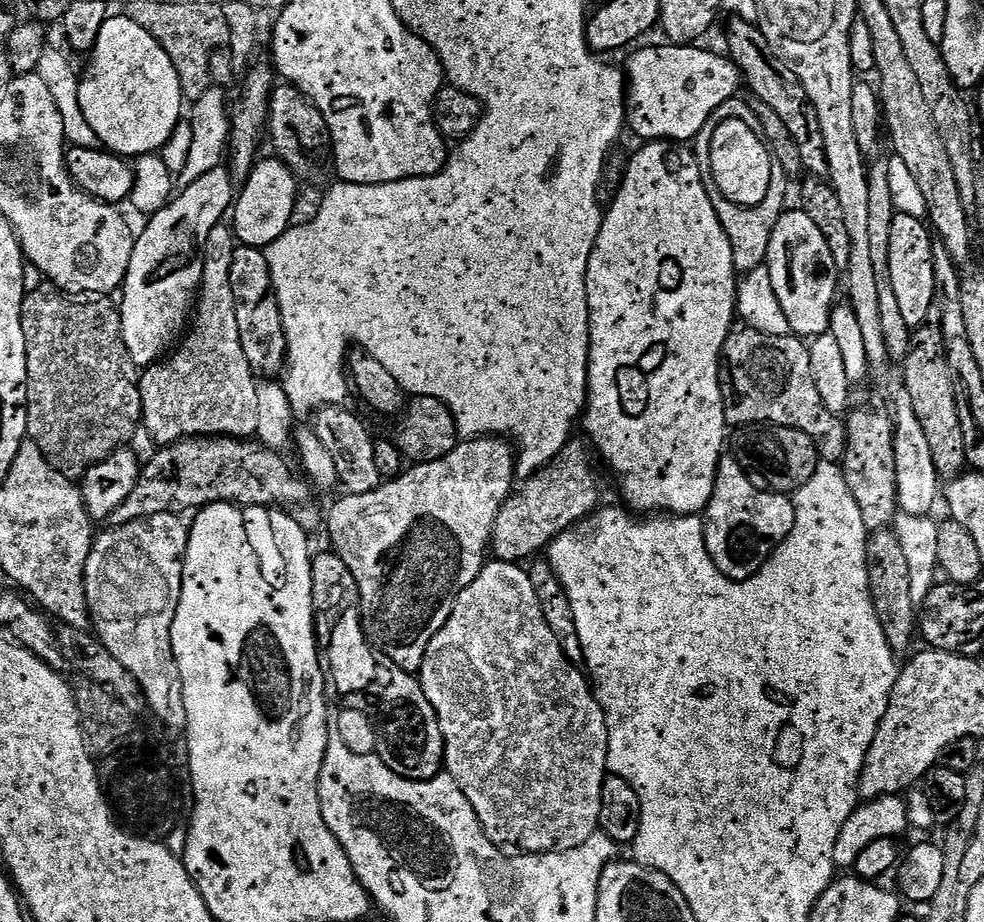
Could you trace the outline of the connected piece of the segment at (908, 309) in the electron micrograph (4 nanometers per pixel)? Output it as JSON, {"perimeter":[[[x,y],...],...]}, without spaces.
{"perimeter":[[[897,215],[894,226],[890,226],[890,250],[888,251],[888,281],[894,290],[894,298],[898,298],[898,311],[902,319],[910,326],[924,326],[929,323],[928,315],[933,315],[936,298],[936,283],[934,282],[934,262],[932,261],[933,233],[924,220],[913,216]]]}

